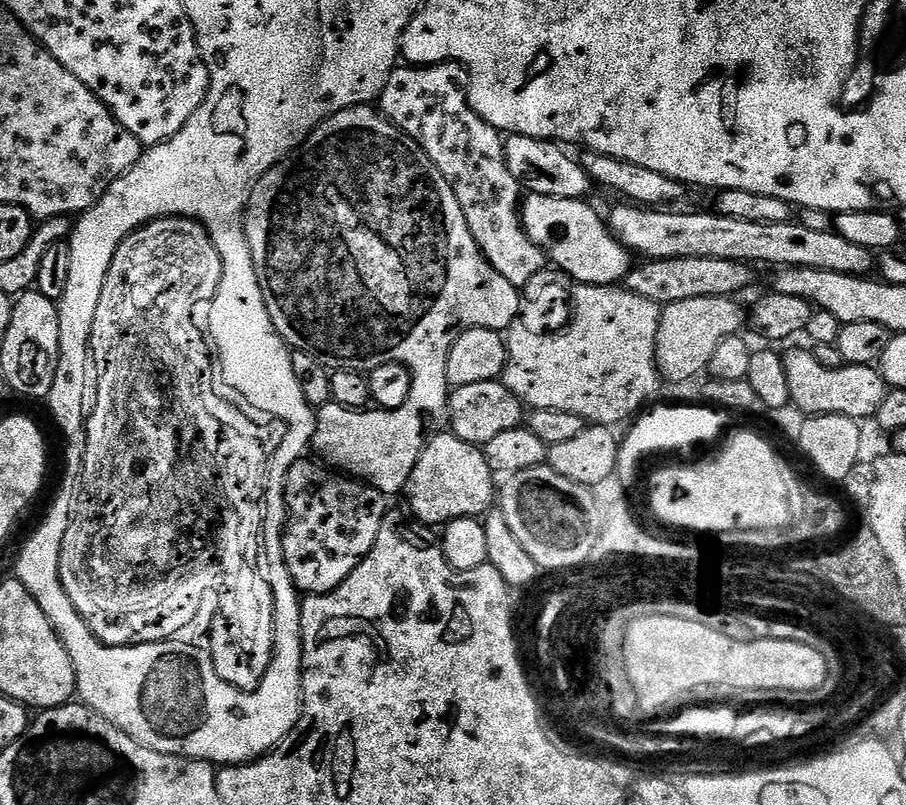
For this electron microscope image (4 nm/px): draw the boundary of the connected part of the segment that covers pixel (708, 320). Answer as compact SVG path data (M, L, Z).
M715 296L714 298L686 298L686 302L674 302L663 305L658 326L658 338L656 339L656 370L665 381L672 384L684 384L692 380L701 371L707 369L710 358L714 358L714 350L718 350L718 342L737 335L740 327L745 327L746 312L736 305L735 299L727 296Z

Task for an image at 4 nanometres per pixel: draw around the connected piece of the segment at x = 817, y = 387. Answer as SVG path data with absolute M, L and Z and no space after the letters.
M796 348L793 352L783 353L786 378L790 381L792 404L800 407L805 417L849 416L857 422L875 417L882 398L890 391L875 367L867 364L845 364L842 368L822 366L815 351Z

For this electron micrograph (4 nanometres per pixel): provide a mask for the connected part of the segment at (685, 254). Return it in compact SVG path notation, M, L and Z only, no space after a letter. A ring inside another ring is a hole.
M628 202L607 213L611 228L628 251L640 258L722 258L749 266L776 264L780 268L813 268L851 276L868 276L874 268L874 256L854 242L846 242L835 230L809 230L799 222L742 222L726 218L715 210L709 212L676 212L680 210L649 210Z

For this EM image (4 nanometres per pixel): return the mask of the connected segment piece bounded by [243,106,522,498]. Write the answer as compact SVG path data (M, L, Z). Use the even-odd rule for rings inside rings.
M349 107L334 114L309 134L302 147L295 153L292 162L289 168L286 166L287 163L277 164L253 187L244 214L243 239L250 242L250 252L254 254L254 266L258 270L258 278L262 286L262 294L266 298L270 318L274 322L277 334L284 339L289 349L310 354L315 360L332 370L351 369L353 372L371 374L378 366L405 364L412 371L412 389L408 395L408 401L402 407L375 410L376 412L372 412L373 410L353 411L351 413L352 432L356 436L344 436L345 413L343 411L321 411L312 439L312 448L314 452L317 452L315 455L325 465L335 466L341 473L371 484L373 488L384 493L385 497L392 498L395 492L403 493L407 489L408 479L422 450L427 446L430 437L445 427L450 395L450 385L446 378L446 358L450 358L450 350L454 342L463 332L471 328L489 328L495 332L511 328L521 315L522 296L518 289L510 282L506 282L506 278L502 278L502 274L498 274L498 270L494 270L494 266L490 266L490 262L484 257L484 252L478 246L474 234L470 234L466 214L450 182L442 178L438 166L430 162L430 158L420 149L418 142L414 142L407 134L401 132L375 107Z

